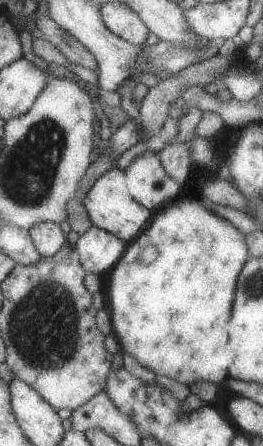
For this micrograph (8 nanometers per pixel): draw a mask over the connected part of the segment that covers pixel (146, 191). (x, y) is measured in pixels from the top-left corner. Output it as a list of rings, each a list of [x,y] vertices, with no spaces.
[[[148,150],[124,169],[131,195],[154,213],[169,207],[181,195],[181,183],[165,171],[159,152]]]

